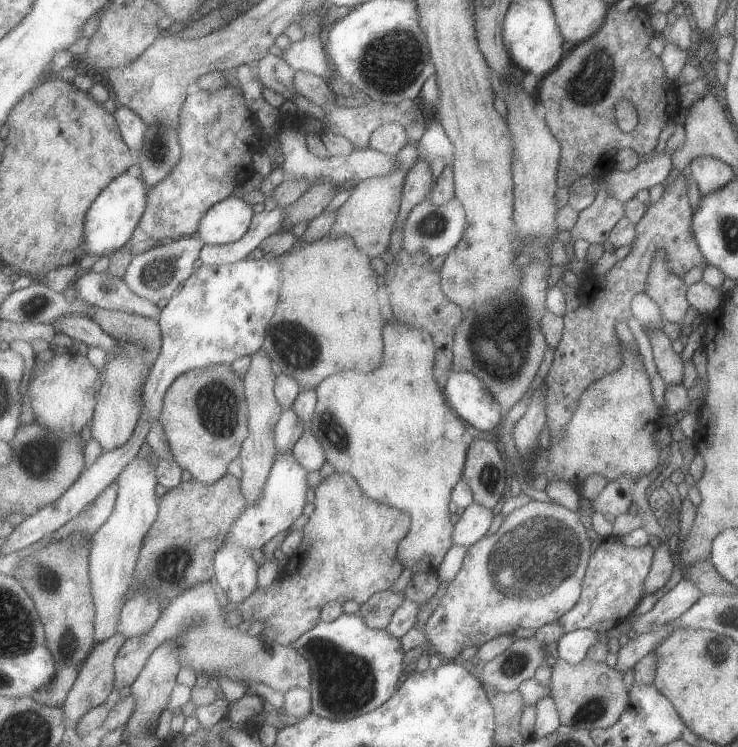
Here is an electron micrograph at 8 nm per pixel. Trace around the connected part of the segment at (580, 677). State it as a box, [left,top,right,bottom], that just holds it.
[551,658,629,731]

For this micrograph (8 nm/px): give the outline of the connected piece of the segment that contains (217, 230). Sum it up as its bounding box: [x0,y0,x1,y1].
[198,197,256,245]

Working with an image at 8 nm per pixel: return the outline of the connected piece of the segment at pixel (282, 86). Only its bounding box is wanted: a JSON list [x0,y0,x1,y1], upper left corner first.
[259,53,300,101]

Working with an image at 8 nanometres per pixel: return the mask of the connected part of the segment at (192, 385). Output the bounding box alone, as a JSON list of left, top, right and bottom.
[161,363,251,484]

